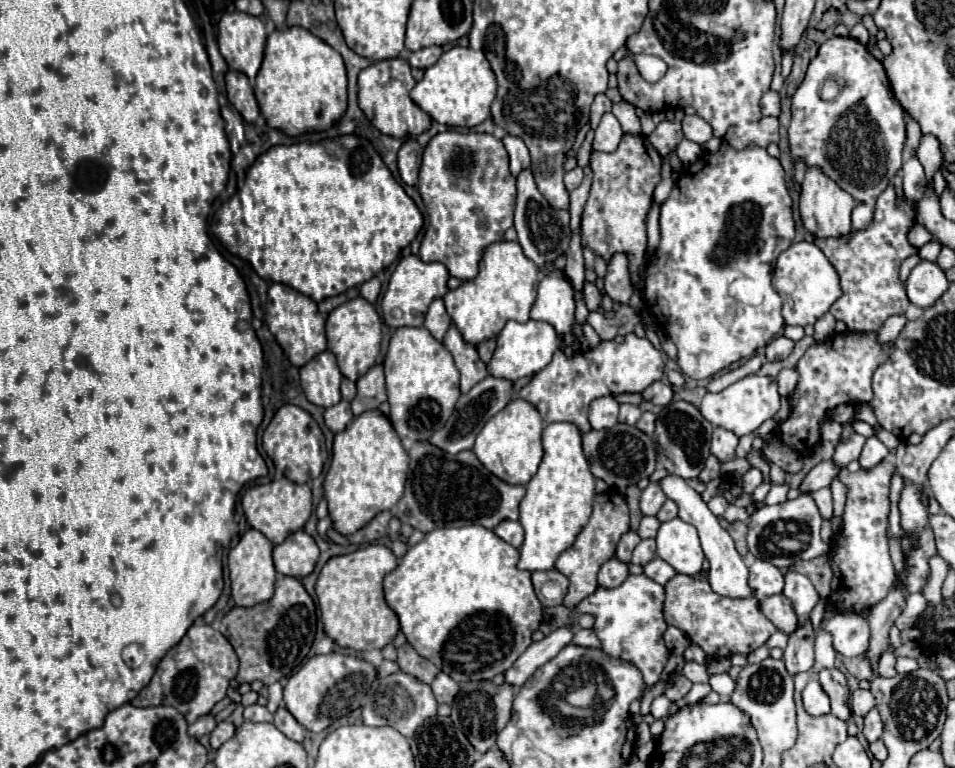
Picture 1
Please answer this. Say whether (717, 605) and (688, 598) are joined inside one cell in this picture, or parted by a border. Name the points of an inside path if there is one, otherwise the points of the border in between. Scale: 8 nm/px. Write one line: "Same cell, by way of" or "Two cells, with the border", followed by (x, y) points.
Same cell, by way of (716, 608)

